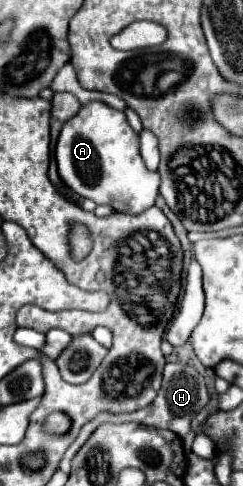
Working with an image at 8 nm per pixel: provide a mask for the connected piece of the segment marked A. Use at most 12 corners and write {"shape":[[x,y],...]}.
{"shape":[[90,101],[56,143],[62,181],[114,211],[154,205],[126,115]]}

